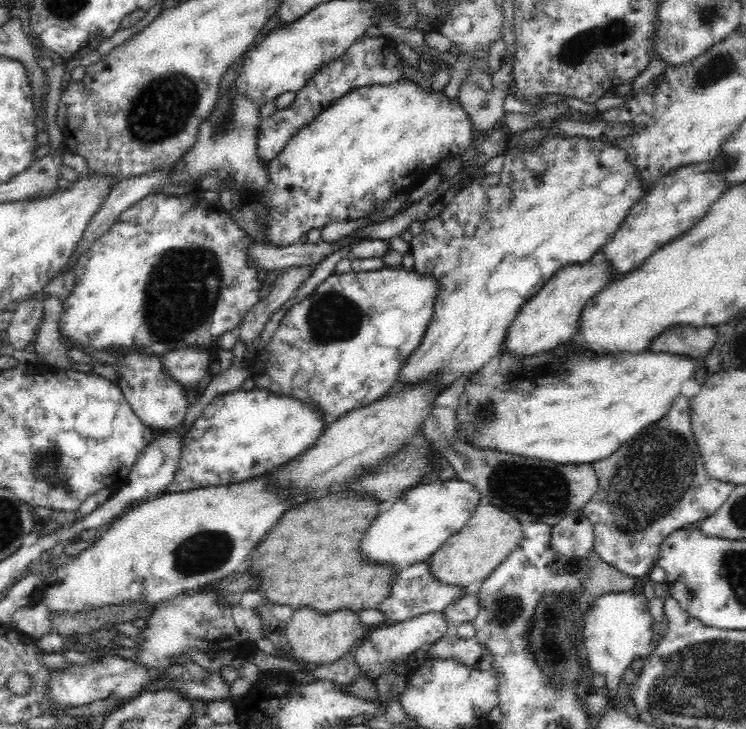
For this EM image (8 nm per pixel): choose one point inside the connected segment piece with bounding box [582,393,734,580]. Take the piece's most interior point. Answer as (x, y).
(646, 509)

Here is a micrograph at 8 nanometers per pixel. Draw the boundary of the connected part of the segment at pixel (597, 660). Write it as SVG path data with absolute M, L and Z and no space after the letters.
M614 592L602 594L594 602L592 610L584 616L584 648L588 655L589 668L596 674L606 676L606 689L614 690L620 684L620 676L631 665L634 658L646 660L662 640L662 634L654 630L658 626L658 618L650 614L650 606L643 594L632 592Z

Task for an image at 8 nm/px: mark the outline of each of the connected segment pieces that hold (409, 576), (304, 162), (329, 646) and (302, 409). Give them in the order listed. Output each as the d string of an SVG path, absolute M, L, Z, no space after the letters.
M427 561L416 563L406 569L398 570L391 582L391 594L377 608L384 616L395 623L417 617L418 614L443 612L446 605L465 597L467 588L447 586L434 579Z
M401 79L393 82L392 85L372 85L363 86L362 88L353 90L350 94L343 95L334 106L330 106L326 111L320 113L310 124L302 127L290 140L286 146L279 151L276 158L268 161L268 181L266 192L262 192L262 196L258 198L270 212L268 212L268 238L272 240L270 244L280 244L280 246L288 246L300 243L300 236L306 234L312 228L321 229L322 226L328 225L330 222L336 221L357 221L358 218L364 218L372 212L376 212L379 208L383 208L387 200L399 193L408 194L415 189L425 176L430 176L436 172L442 162L454 158L457 155L465 153L474 144L473 129L471 122L468 120L468 114L462 109L458 95L454 99L445 96L444 88L441 91L435 91L431 88L422 88L418 83Z
M298 608L290 616L286 623L284 633L294 658L300 662L310 664L330 664L341 660L347 653L350 653L356 638L364 636L367 627L361 623L358 612L348 609L334 610L330 613L322 613L312 608Z
M253 388L250 391L235 390L234 392L218 395L208 403L201 415L192 423L190 430L188 430L185 434L185 438L183 439L182 454L179 458L174 478L172 482L166 486L166 493L194 490L198 487L226 486L229 485L230 482L242 482L247 478L260 477L276 469L278 466L285 465L286 463L292 461L293 458L300 456L304 450L308 449L314 444L314 442L316 442L316 439L325 428L326 425L324 425L323 417L319 410L312 408L311 406L304 405L303 402L299 401L297 398L278 396L277 394L271 393L269 390L260 388Z

